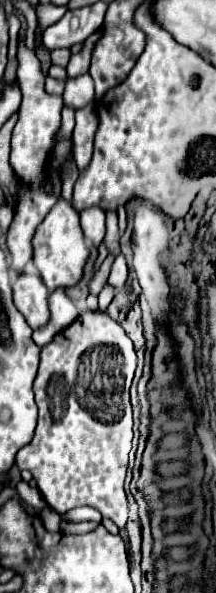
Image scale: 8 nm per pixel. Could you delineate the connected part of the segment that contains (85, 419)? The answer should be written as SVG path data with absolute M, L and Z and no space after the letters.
M90 312L90 314L78 314L78 318L62 332L58 332L52 342L48 342L46 346L42 346L40 350L40 368L38 368L38 376L34 380L34 394L36 394L36 404L38 404L38 426L36 426L36 434L34 438L18 450L16 454L16 466L22 470L30 470L32 476L38 482L38 490L44 496L46 504L50 508L76 508L76 506L92 506L96 510L102 512L102 516L112 518L116 522L118 528L124 528L126 520L128 520L128 500L126 500L126 492L124 492L124 478L126 478L126 468L128 468L128 452L132 448L132 404L130 404L130 384L134 378L134 370L136 370L136 352L134 352L134 344L132 340L126 336L124 328L110 318L108 312Z

